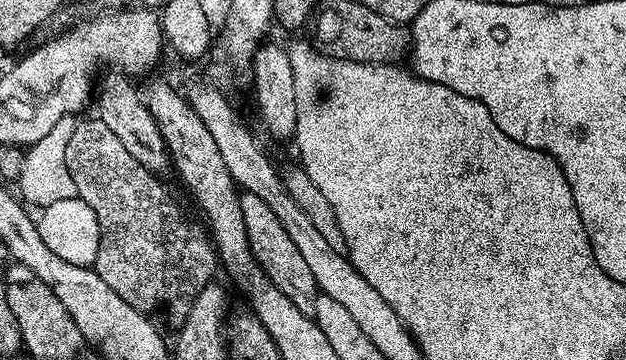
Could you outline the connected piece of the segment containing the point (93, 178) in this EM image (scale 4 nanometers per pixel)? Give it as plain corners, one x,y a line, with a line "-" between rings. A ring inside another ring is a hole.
98,117
77,122
66,145
66,169
74,177
77,196
98,217
100,240
94,264
98,277
131,307
152,313
159,303
165,303
173,324
184,323
198,293
213,282
218,256
205,236
204,240
200,235
192,235
183,209
164,188
160,180
163,178
138,165
126,145

